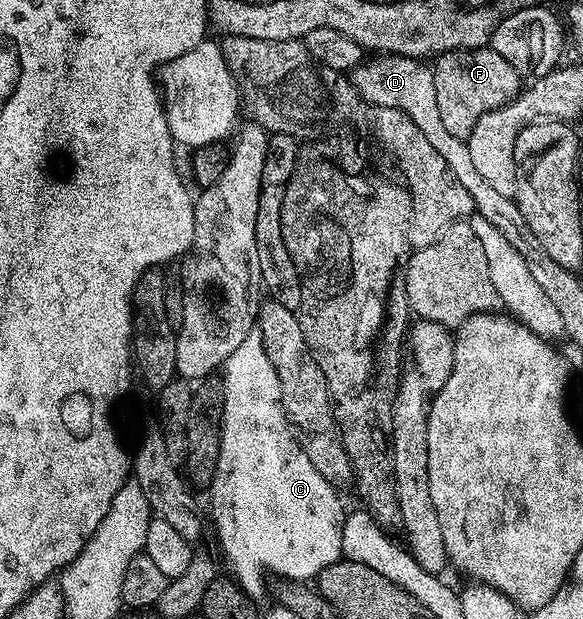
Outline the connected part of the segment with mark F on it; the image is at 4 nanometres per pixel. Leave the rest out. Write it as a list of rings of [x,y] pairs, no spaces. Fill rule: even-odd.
[[[489,46],[443,52],[433,61],[432,67],[440,119],[453,136],[465,141],[470,137],[472,126],[476,126],[482,115],[512,102],[524,87],[523,73],[517,72],[508,63],[508,58],[500,58],[500,54],[496,54],[496,50]]]

